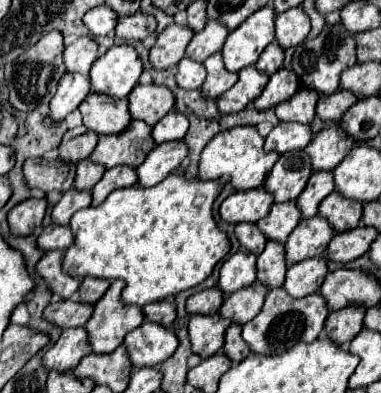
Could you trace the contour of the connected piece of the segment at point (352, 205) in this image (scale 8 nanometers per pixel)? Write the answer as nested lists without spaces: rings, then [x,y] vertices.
[[[333,192],[319,204],[319,214],[333,226],[335,232],[345,232],[353,230],[359,226],[361,220],[361,204],[355,200],[347,200]]]

